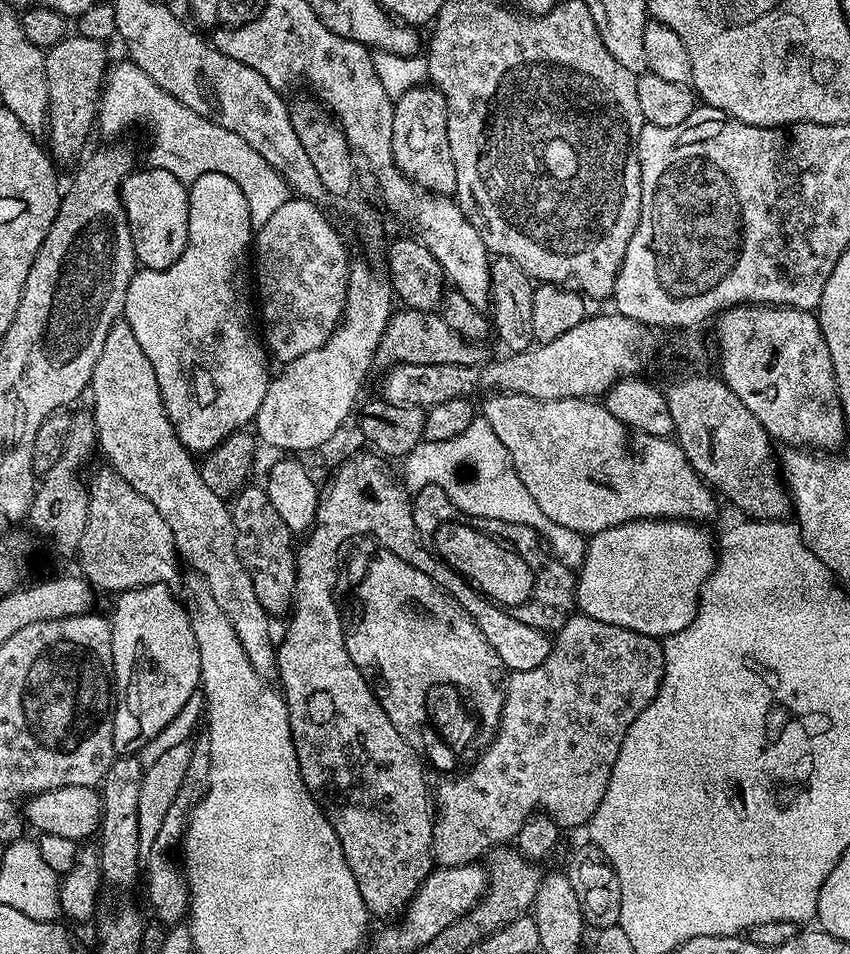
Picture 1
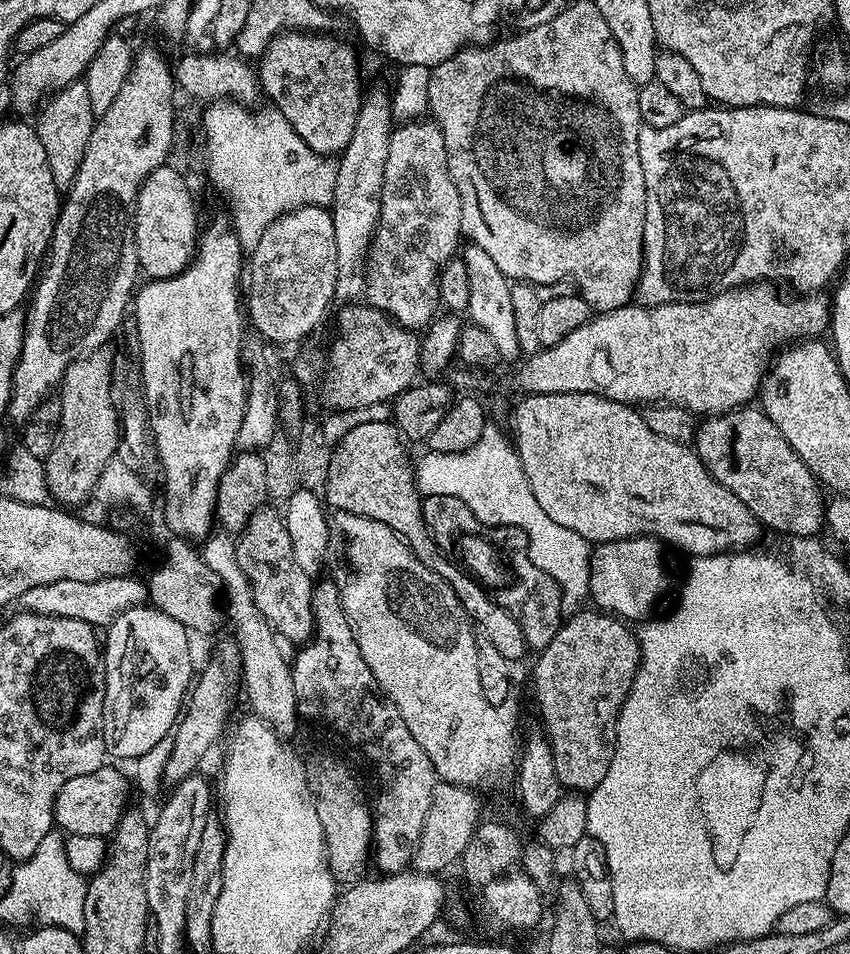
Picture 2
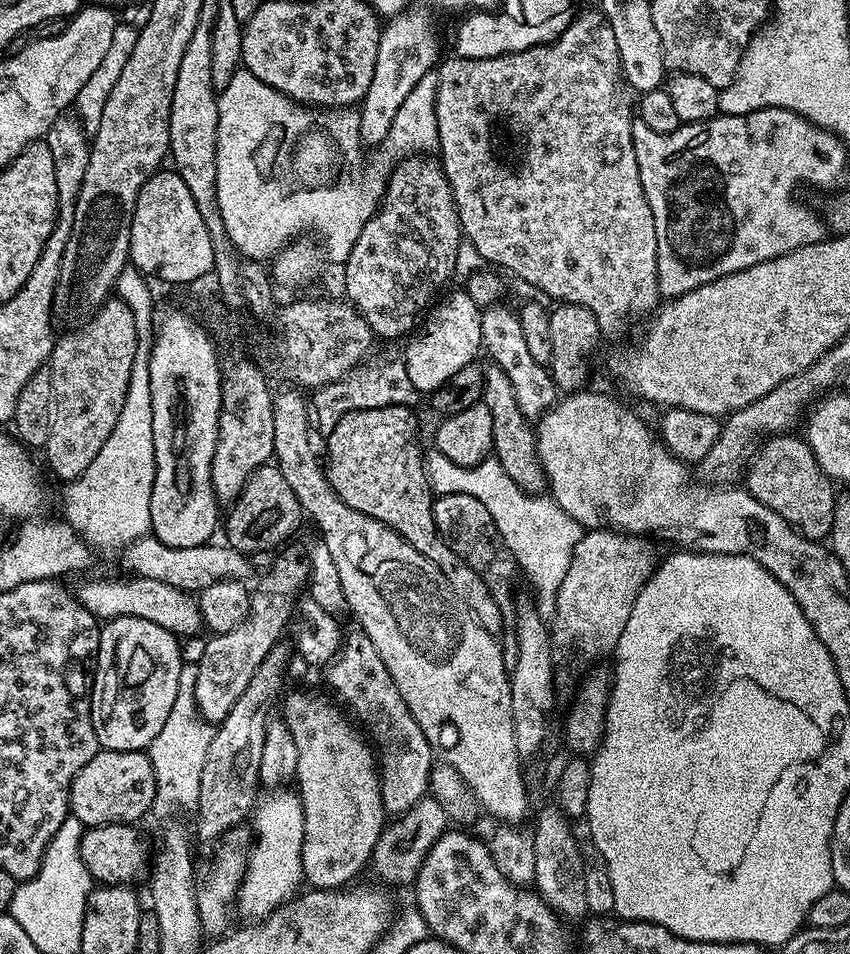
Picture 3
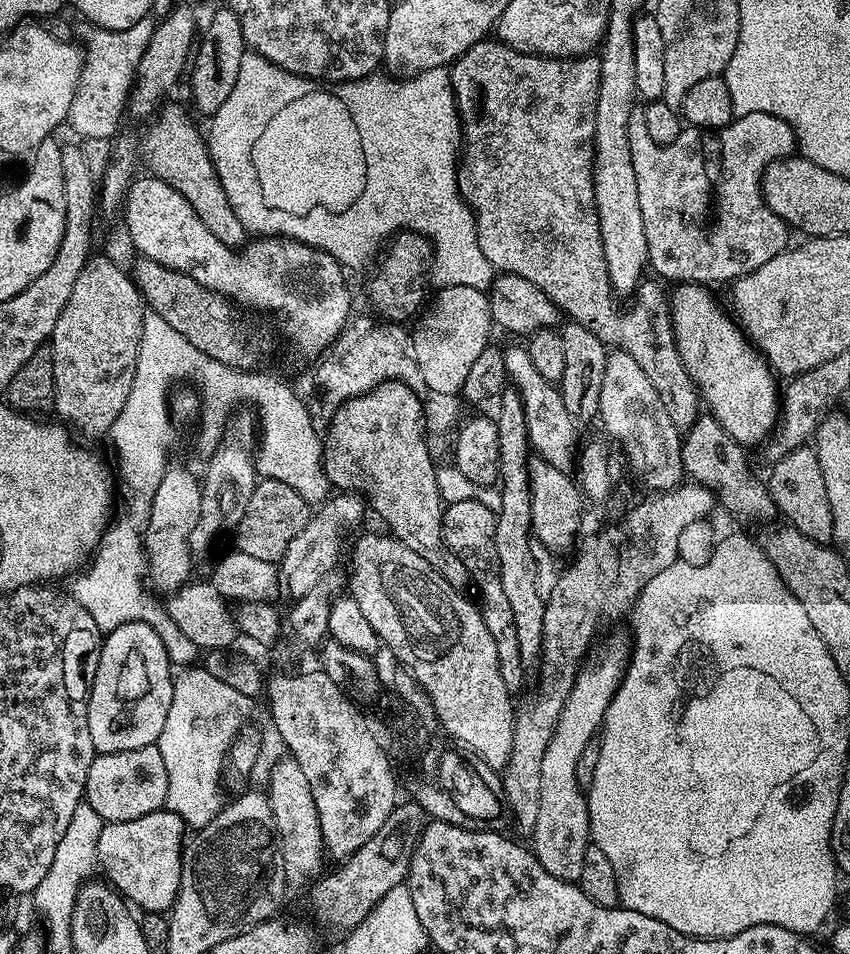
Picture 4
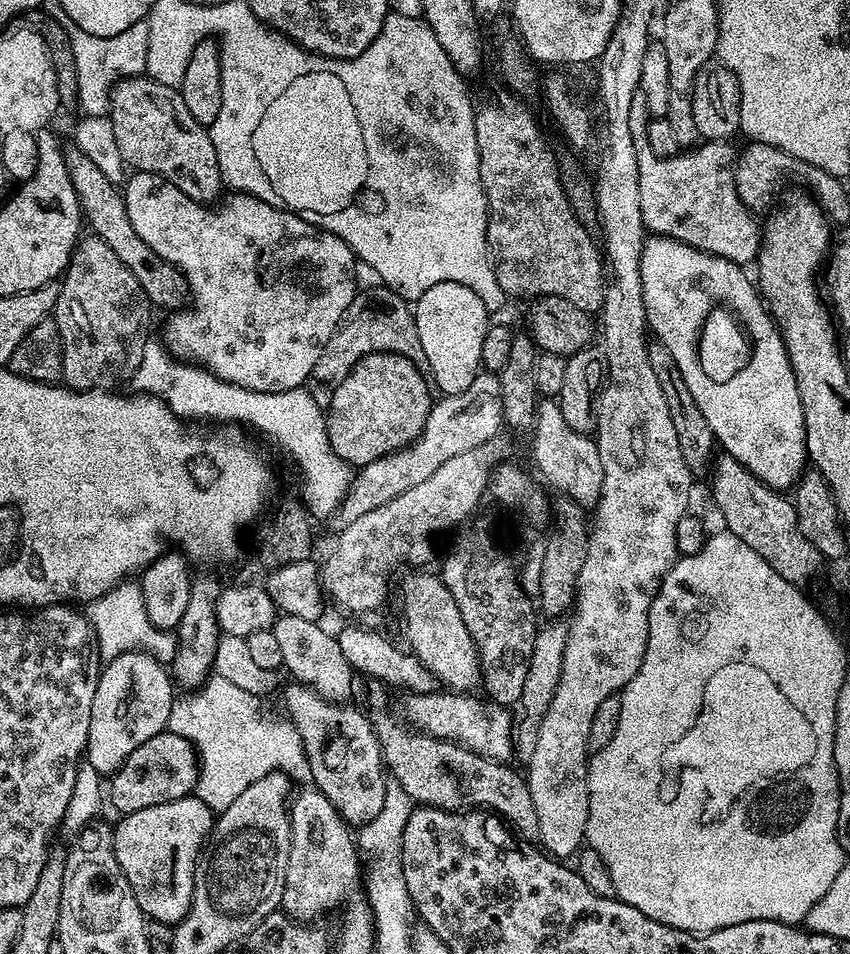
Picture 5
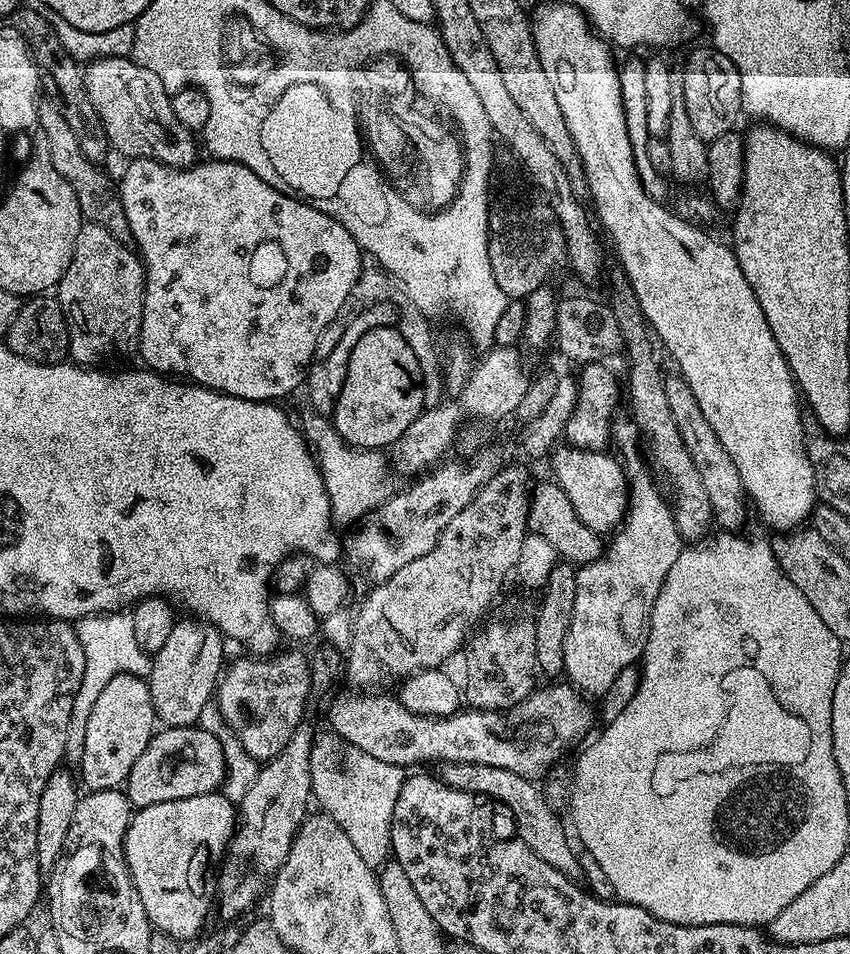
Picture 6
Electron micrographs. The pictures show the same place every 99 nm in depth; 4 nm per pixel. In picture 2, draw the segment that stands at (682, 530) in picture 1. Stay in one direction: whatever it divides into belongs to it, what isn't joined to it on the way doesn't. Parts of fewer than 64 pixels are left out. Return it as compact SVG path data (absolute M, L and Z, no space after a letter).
M631 536L625 540L595 545L590 574L591 603L596 603L593 605L597 609L625 622L640 622L651 617L660 595L668 588L663 551L665 549L660 541L651 536Z

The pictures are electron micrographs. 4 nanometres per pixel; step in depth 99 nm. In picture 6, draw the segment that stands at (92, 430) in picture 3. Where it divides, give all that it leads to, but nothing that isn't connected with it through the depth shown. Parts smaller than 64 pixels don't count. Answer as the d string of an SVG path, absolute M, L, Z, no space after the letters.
M81 223L78 242L66 274L54 295L68 323L68 356L81 366L104 366L115 356L135 353L140 346L144 309L144 262L110 230Z

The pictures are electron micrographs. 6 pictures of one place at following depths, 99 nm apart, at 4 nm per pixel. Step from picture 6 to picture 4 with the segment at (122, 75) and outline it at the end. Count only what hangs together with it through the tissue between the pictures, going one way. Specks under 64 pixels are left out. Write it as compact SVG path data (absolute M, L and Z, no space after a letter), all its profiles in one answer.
M165 103L147 121L149 124L145 126L144 133L140 136L140 144L138 143L139 159L143 167L144 164L148 167L145 169L151 175L166 182L174 190L178 190L178 194L182 194L182 198L190 202L198 218L202 218L202 226L206 226L210 234L218 238L218 242L230 246L233 250L239 249L245 243L246 233L242 222L238 222L230 206L230 200L226 198L226 190L222 190L222 182L216 176L205 137L201 129L199 132L192 125L191 118L178 105L167 104Z

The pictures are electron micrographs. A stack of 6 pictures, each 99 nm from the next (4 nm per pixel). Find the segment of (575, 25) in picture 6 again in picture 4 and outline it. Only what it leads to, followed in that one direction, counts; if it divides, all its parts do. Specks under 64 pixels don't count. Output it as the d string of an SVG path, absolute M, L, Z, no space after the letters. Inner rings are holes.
M683 282L677 283L675 285L676 293L671 293L670 296L670 309L672 311L672 332L676 336L676 345L678 346L678 354L684 357L684 365L686 370L690 374L690 378L696 384L699 395L702 397L703 403L708 404L710 407L710 415L717 420L717 422L722 426L722 430L726 430L726 434L730 434L734 439L736 439L740 444L745 446L751 446L751 444L756 444L759 440L764 440L773 435L774 429L778 424L778 413L780 410L780 400L778 399L778 384L776 388L776 383L778 383L777 377L774 375L771 368L768 367L768 361L756 351L751 340L748 339L743 328L740 327L739 323L727 311L723 312L722 309L716 305L716 300L711 296L709 289L702 284L685 284ZM688 352L713 352L713 356L690 356Z

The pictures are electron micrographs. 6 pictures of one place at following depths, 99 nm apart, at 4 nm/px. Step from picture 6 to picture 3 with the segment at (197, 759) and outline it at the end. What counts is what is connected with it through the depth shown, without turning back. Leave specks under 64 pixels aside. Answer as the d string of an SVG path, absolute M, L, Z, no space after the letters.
M101 750L74 778L68 792L70 814L89 828L107 824L135 825L149 815L155 798L156 782L154 766L147 751L109 752Z

